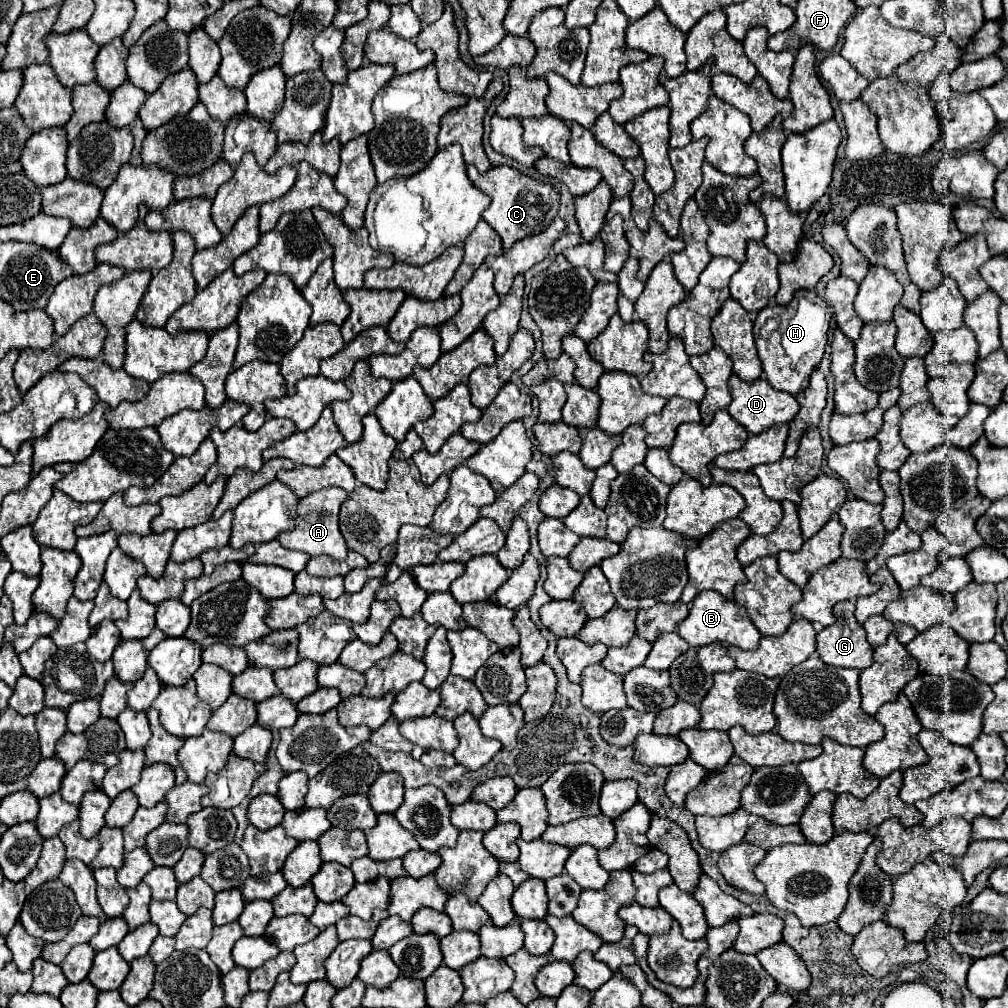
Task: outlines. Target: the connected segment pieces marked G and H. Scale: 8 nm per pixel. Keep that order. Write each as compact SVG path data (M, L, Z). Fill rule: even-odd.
M839 601L833 615L837 621L817 635L819 659L833 667L867 669L873 663L873 649L865 639L865 629L855 619L855 603Z
M813 289L797 291L793 295L793 301L785 307L767 305L763 311L759 311L753 323L753 335L763 365L763 373L767 375L767 381L773 389L797 395L809 385L811 371L817 369L825 353L829 319L831 309L821 297L817 297Z

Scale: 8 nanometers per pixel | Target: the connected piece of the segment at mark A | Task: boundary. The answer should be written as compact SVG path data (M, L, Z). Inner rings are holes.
M331 487L331 489L323 489L319 493L311 493L303 499L299 499L297 509L293 513L295 519L295 529L285 531L279 535L279 541L283 547L287 549L297 549L297 551L305 551L309 555L327 555L331 559L343 561L347 557L347 545L341 537L339 531L339 511L341 505L347 501L347 493L339 487Z

